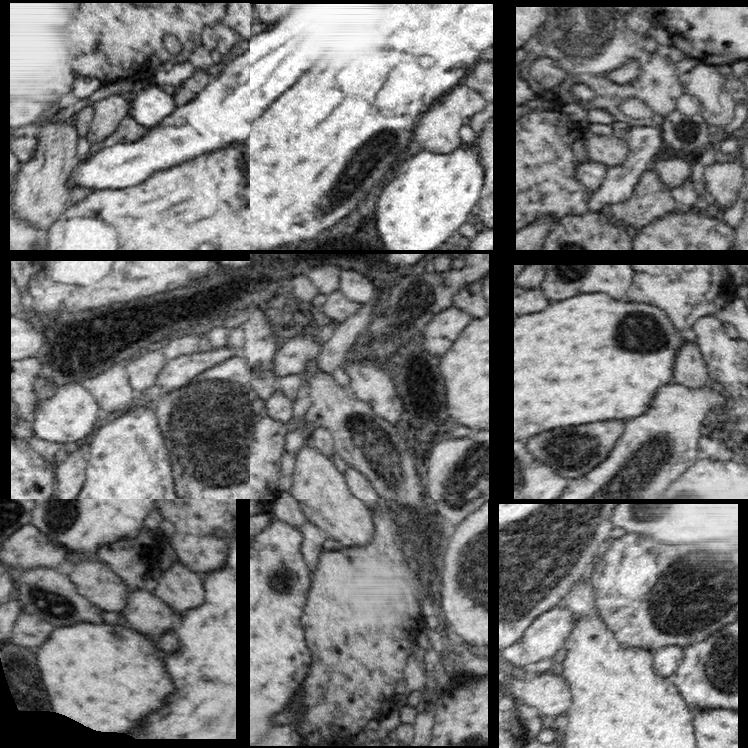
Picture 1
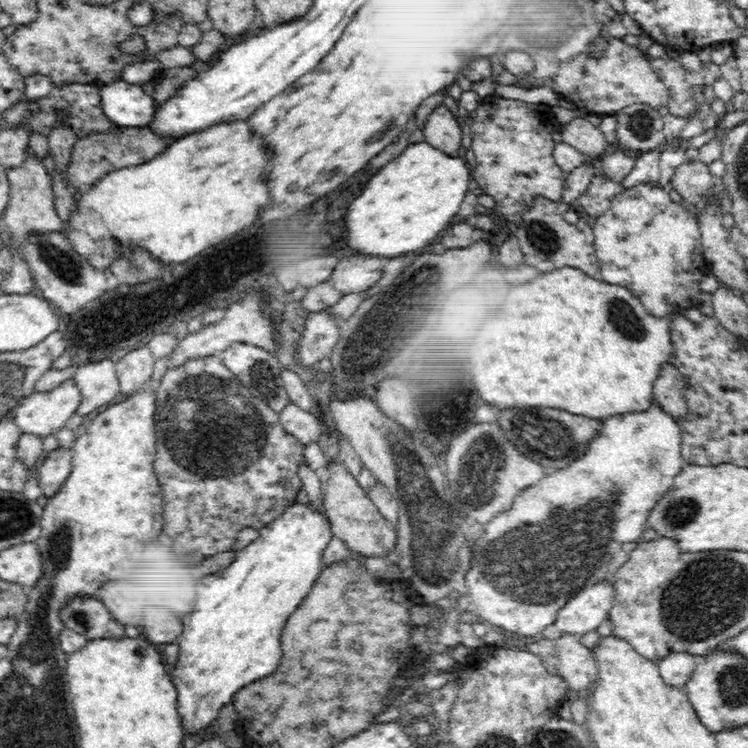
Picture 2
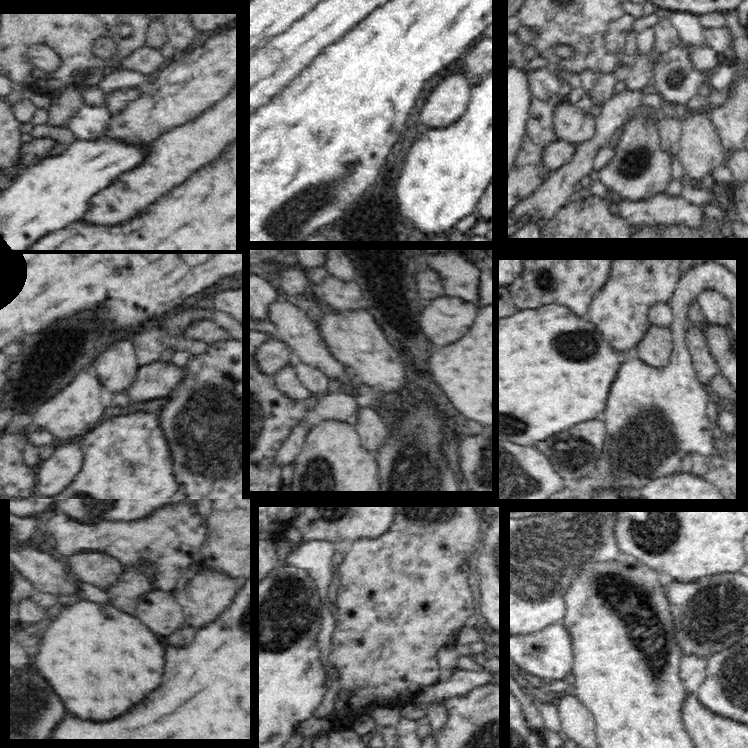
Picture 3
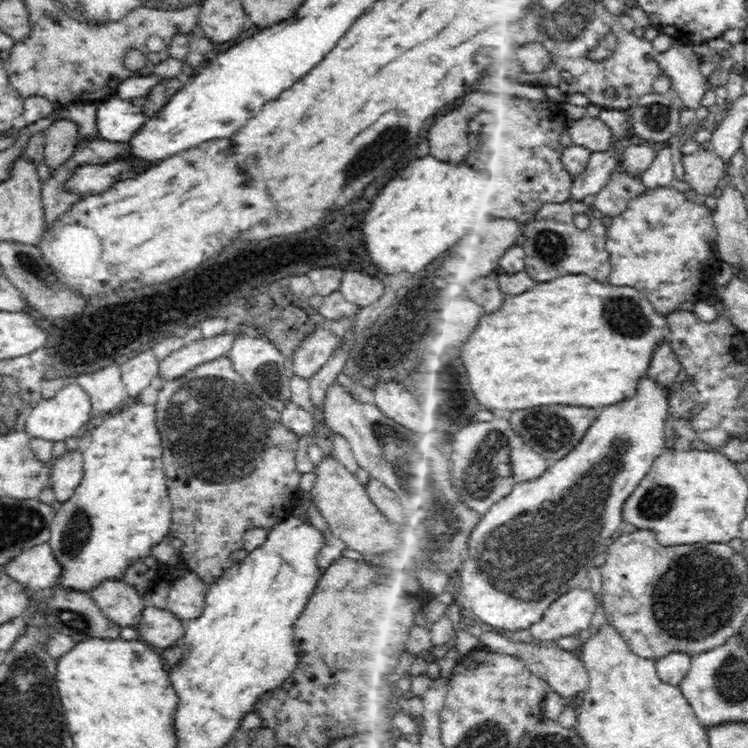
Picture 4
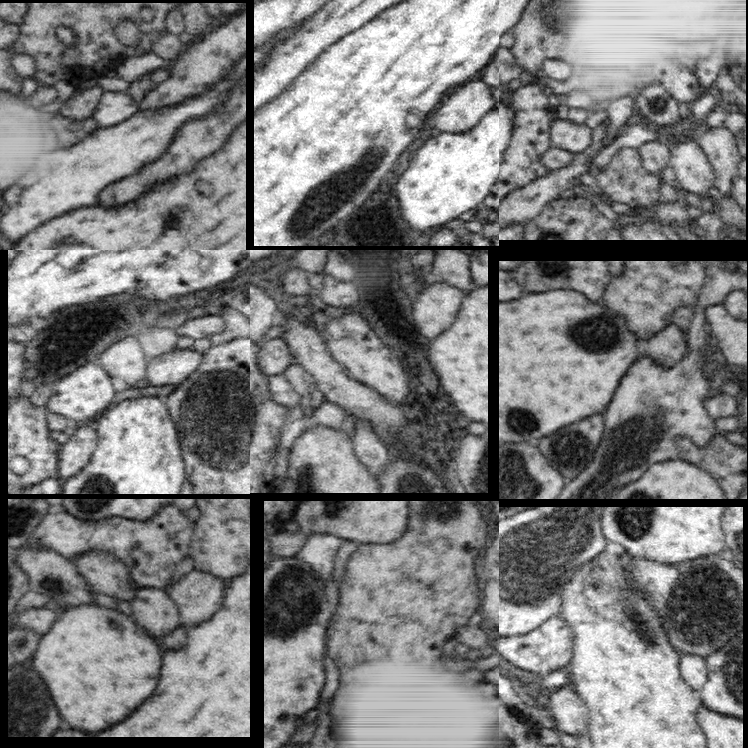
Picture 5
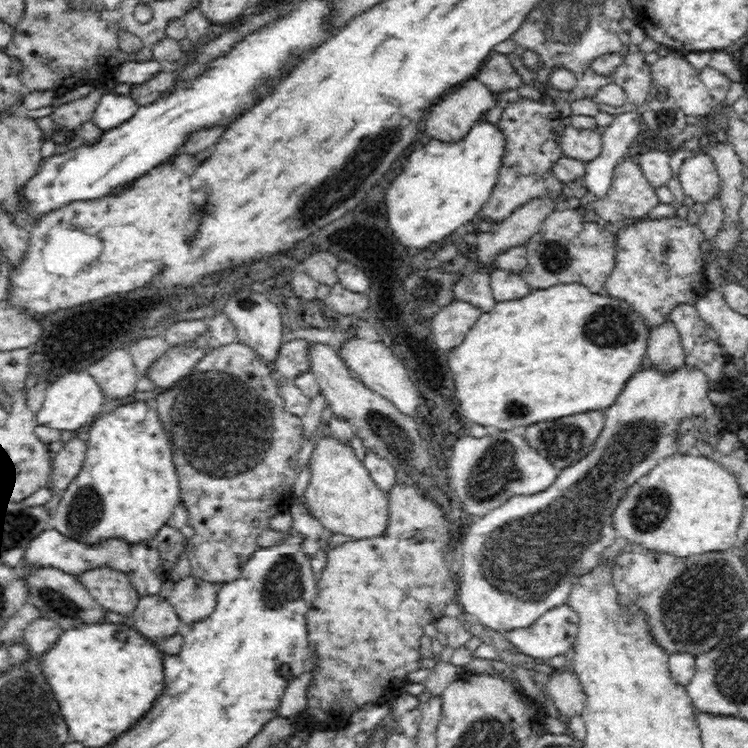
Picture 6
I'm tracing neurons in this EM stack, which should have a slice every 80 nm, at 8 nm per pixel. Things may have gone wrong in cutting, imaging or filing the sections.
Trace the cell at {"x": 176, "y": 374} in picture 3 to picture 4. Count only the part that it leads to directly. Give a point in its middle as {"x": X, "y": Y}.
{"x": 173, "y": 367}

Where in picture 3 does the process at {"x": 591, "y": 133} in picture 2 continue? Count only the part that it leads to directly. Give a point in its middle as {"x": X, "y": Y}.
{"x": 569, "y": 123}

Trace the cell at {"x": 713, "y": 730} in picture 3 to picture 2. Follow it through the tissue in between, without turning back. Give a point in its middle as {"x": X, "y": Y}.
{"x": 740, "y": 747}

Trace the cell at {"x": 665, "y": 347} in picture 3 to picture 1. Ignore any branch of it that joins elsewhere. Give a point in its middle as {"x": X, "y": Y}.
{"x": 691, "y": 368}

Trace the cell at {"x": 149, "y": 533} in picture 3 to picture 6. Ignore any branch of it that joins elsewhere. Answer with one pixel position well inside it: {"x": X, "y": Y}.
{"x": 148, "y": 564}

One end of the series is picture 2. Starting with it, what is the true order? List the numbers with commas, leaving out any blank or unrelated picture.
2, 4, 1, 6, 5, 3

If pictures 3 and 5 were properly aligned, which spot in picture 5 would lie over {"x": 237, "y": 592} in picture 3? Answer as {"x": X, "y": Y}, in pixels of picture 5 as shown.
{"x": 233, "y": 591}

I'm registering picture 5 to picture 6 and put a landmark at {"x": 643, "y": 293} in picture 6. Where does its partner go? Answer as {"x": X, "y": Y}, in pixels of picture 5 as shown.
{"x": 645, "y": 301}

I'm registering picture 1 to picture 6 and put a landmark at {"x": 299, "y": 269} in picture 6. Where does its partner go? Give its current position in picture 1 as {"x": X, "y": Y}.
{"x": 300, "y": 276}

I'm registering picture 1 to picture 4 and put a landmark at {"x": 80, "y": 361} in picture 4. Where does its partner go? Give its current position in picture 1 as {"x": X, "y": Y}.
{"x": 79, "y": 366}

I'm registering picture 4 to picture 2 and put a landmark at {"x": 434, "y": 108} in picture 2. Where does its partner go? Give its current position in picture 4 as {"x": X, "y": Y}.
{"x": 441, "y": 123}

